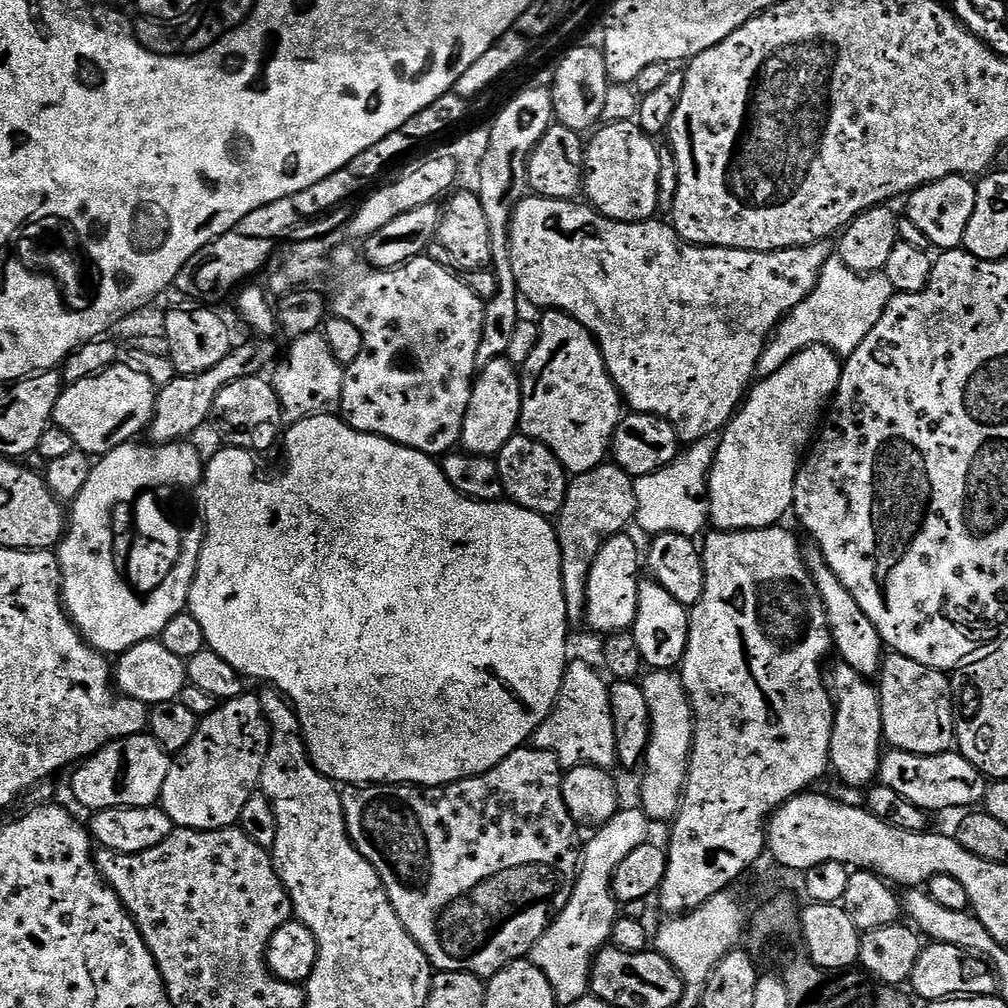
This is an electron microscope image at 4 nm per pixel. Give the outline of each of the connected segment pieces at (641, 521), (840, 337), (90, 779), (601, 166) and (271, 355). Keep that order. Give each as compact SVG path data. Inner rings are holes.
M712 438L700 440L697 444L689 444L670 467L662 469L661 472L635 477L635 527L640 527L642 531L652 536L671 531L683 536L699 537L710 524L708 475L716 457L716 446L717 441Z
M839 255L829 256L822 270L816 288L800 305L789 312L776 326L768 345L762 350L762 358L756 367L756 376L763 378L774 374L794 354L806 350L815 344L825 344L829 350L841 358L847 358L878 326L878 318L882 318L882 310L892 301L894 289L890 278L882 274L864 274L850 270Z
M150 734L126 736L98 749L71 773L72 796L93 813L103 808L151 808L160 799L169 767L169 753Z
M620 120L617 124L605 123L603 126L597 127L591 133L590 139L587 141L584 149L584 186L582 189L583 195L586 197L587 203L595 208L601 216L610 218L611 220L621 220L623 224L641 224L644 220L651 220L658 212L658 174L660 173L660 148L657 141L651 136L647 136L641 130L639 123L628 120Z
M252 338L249 344L237 343L218 366L206 370L197 376L180 376L168 385L159 389L156 397L156 415L154 424L156 428L155 439L160 442L180 442L192 435L205 423L209 423L214 398L222 394L222 390L230 382L238 382L238 378L259 376L268 363L271 365L277 359L276 352L271 348L269 341L264 338ZM276 356L276 357L275 357ZM273 359L273 360L272 360ZM272 360L272 361L271 361Z

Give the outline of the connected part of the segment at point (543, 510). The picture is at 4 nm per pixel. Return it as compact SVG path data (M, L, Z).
M523 434L512 436L510 442L506 442L506 446L502 446L498 463L502 486L504 487L504 496L511 503L517 504L519 508L536 512L539 516L549 518L555 517L562 510L562 502L568 493L570 476L569 473L564 471L562 462L558 462L558 458L542 442Z

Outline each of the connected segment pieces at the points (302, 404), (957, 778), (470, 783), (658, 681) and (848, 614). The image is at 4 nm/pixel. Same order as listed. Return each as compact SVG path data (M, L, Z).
M314 331L305 336L295 337L289 344L292 345L288 348L288 357L275 365L276 373L270 376L270 383L278 394L285 421L293 425L311 416L339 413L345 365L340 364L338 358L334 358L334 354L330 354L326 338L319 331Z
M906 750L885 751L880 757L878 780L879 783L890 786L890 790L902 794L906 802L914 802L914 806L929 814L948 812L951 808L975 809L983 805L989 786L984 773L956 750L933 756L919 756Z
M525 746L519 748L516 752L512 752L502 762L498 762L498 766L494 766L489 772L484 772L480 776L471 776L465 780L455 780L453 784L443 786L413 786L411 784L386 784L383 786L372 786L364 790L357 790L355 787L348 786L340 793L340 801L344 807L344 821L348 827L348 836L352 839L353 846L362 854L362 858L366 858L366 862L370 862L370 866L374 866L374 870L378 874L378 878L382 882L382 886L386 890L386 894L390 898L390 902L394 906L394 910L398 914L398 918L402 922L402 926L410 934L410 938L414 938L414 942L418 942L418 946L422 950L422 954L426 954L426 958L432 963L433 969L441 972L469 972L481 978L491 978L499 974L507 964L513 964L515 960L523 960L531 953L532 947L538 942L538 938L542 938L542 934L546 934L546 930L552 925L557 914L566 906L566 902L570 902L570 894L574 894L574 886L576 885L576 875L580 873L580 857L582 855L582 836L580 840L581 829L578 827L574 817L570 814L570 810L566 810L566 802L562 798L562 786L564 778L562 775L562 765L560 759L552 752L547 752L535 746Z
M649 671L643 677L642 687L646 694L646 703L650 705L652 733L644 755L643 772L645 772L640 780L638 804L648 815L649 821L671 822L676 819L680 800L684 796L684 783L688 781L688 758L692 754L694 735L692 704L688 701L684 683L680 681L675 671Z
M805 547L803 554L806 566L814 578L814 586L820 592L824 603L835 655L840 655L837 657L846 666L854 666L854 670L858 670L858 674L869 678L875 677L880 671L880 665L884 663L886 645L878 634L874 622L870 622L870 618L866 618L862 606L858 606L858 602L854 602L854 594L850 594L850 590L846 590L846 586L842 586L838 574L834 574L834 570L830 570L820 548Z

